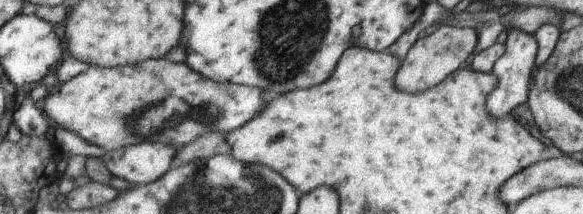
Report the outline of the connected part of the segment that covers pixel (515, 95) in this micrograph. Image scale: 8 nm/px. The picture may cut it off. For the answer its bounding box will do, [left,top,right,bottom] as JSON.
[485,28,538,121]

